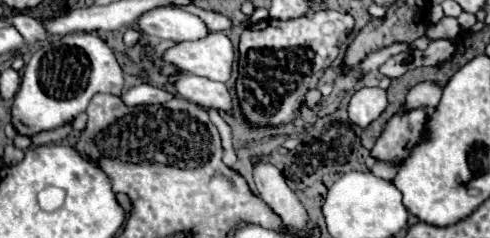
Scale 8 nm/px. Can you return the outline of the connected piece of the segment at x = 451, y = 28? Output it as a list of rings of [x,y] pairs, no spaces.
[[[443,17],[433,29],[427,29],[427,37],[431,39],[453,39],[459,33],[459,23],[453,17]]]

